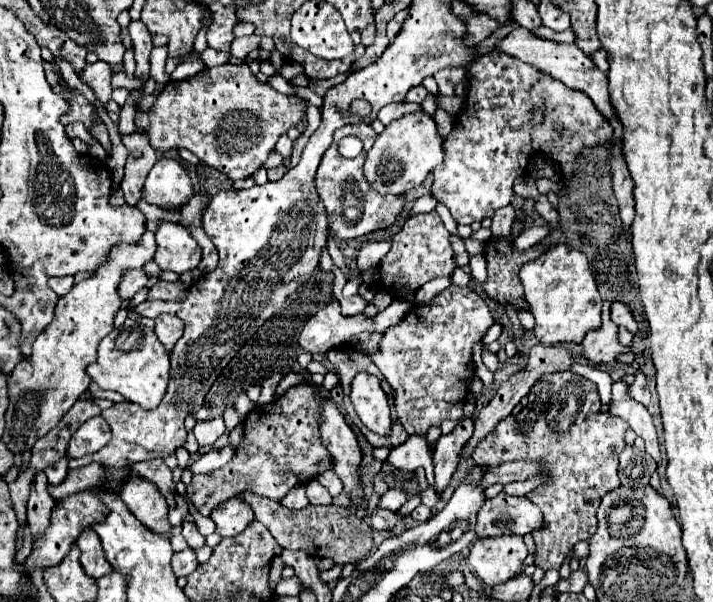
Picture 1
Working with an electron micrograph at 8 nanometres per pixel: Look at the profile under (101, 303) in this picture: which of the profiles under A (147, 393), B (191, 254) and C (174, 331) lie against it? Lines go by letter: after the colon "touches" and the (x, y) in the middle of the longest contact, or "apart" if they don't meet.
A: touches (95, 357)
B: touches (155, 245)
C: apart

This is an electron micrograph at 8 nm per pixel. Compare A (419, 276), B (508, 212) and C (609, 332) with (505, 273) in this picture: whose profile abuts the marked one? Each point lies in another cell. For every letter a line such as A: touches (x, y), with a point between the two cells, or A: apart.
A: apart
B: touches (505, 237)
C: apart

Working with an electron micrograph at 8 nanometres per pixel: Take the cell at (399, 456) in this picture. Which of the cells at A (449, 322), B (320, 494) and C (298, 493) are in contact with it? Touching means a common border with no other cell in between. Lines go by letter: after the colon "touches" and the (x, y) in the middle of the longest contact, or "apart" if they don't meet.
A: touches (416, 435)
B: apart
C: apart

